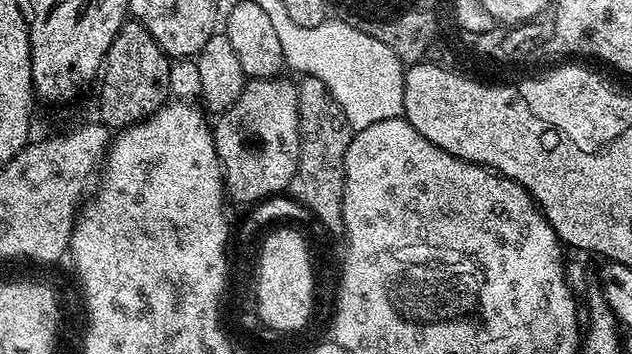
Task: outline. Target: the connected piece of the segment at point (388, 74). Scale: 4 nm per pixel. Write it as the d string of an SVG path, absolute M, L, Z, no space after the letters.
M284 18L276 22L274 28L278 41L282 44L284 61L289 67L301 70L301 75L322 80L324 87L334 96L342 108L346 120L353 131L378 124L378 120L399 118L404 113L404 70L399 56L376 40L374 36L358 28L348 30L347 26L324 26L314 28L284 28L294 30L296 36L282 36Z

